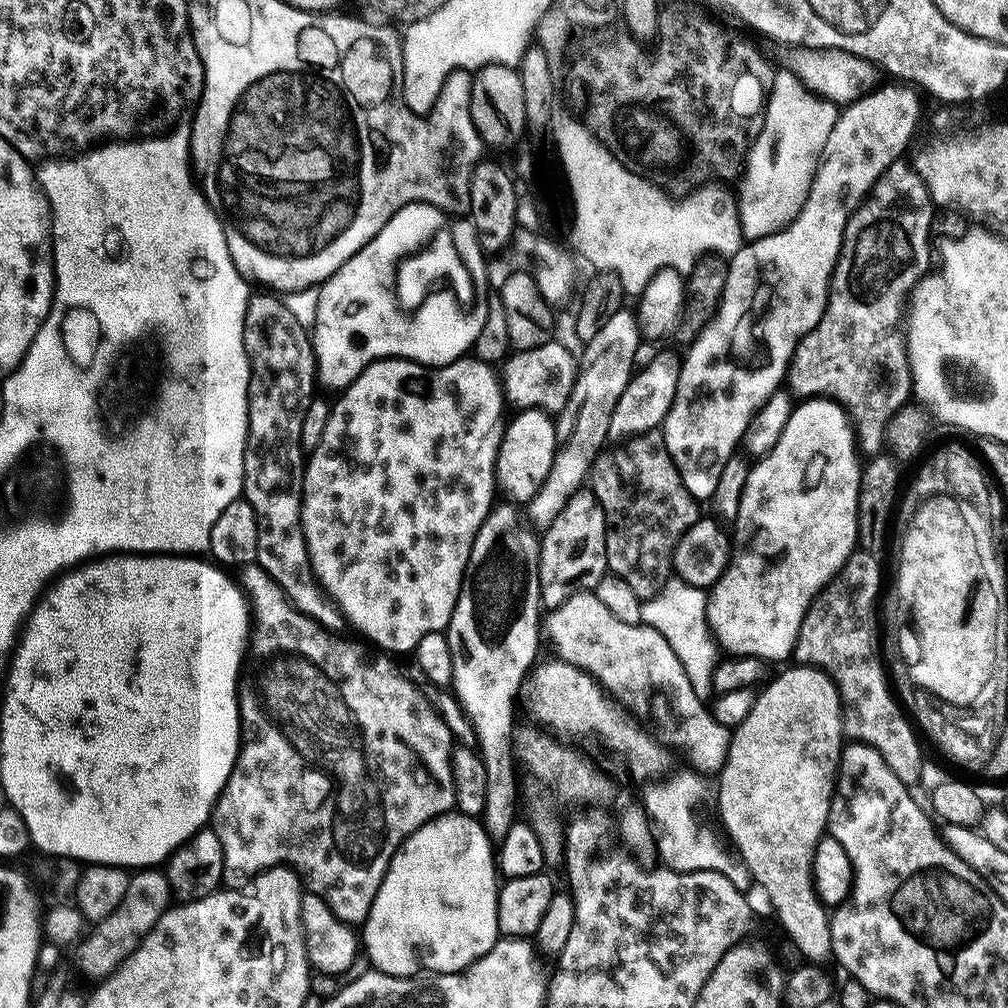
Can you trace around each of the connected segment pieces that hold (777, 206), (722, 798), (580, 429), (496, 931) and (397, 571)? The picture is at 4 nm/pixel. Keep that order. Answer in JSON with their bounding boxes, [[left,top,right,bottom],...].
[[736,71,838,241],[716,667,846,966],[526,310,641,529],[362,810,500,976],[300,358,506,654]]

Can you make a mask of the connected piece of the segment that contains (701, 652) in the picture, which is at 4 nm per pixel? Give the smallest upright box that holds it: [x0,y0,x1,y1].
[640,578,718,702]

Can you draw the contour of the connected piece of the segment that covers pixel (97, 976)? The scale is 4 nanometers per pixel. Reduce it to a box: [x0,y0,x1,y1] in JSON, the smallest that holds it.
[76,866,170,982]

